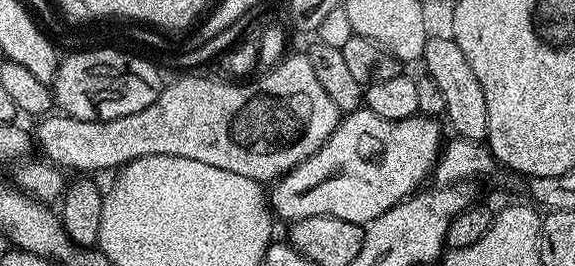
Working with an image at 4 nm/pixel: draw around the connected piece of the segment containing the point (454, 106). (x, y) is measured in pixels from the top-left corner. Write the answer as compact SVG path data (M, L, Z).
M428 35L421 60L427 63L426 75L437 82L441 94L445 94L445 120L451 123L455 131L452 133L461 140L486 141L489 117L485 111L485 90L481 90L481 82L477 82L477 74L473 74L473 66L469 66L461 46L457 46L450 35Z

